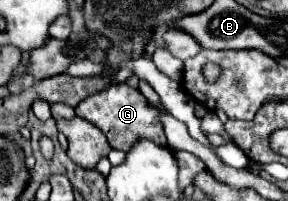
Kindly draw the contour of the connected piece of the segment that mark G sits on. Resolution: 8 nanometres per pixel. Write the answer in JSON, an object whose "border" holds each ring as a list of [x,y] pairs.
{"border":[[[112,83],[98,95],[86,97],[84,101],[80,101],[80,105],[76,105],[76,115],[96,125],[106,135],[112,149],[120,149],[126,153],[136,145],[138,139],[148,139],[154,141],[156,145],[166,145],[158,109],[148,105],[146,97],[138,89],[132,89],[126,83]]]}

